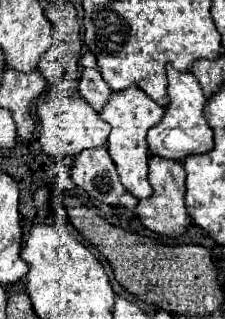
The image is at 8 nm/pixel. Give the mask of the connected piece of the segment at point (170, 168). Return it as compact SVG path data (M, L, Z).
M150 156L150 174L148 174L150 186L152 186L152 196L138 200L136 204L136 216L140 218L140 222L156 232L156 234L164 234L164 236L180 236L186 232L186 226L190 222L186 206L184 206L184 168L182 162L176 162L172 158L158 158L158 156Z

